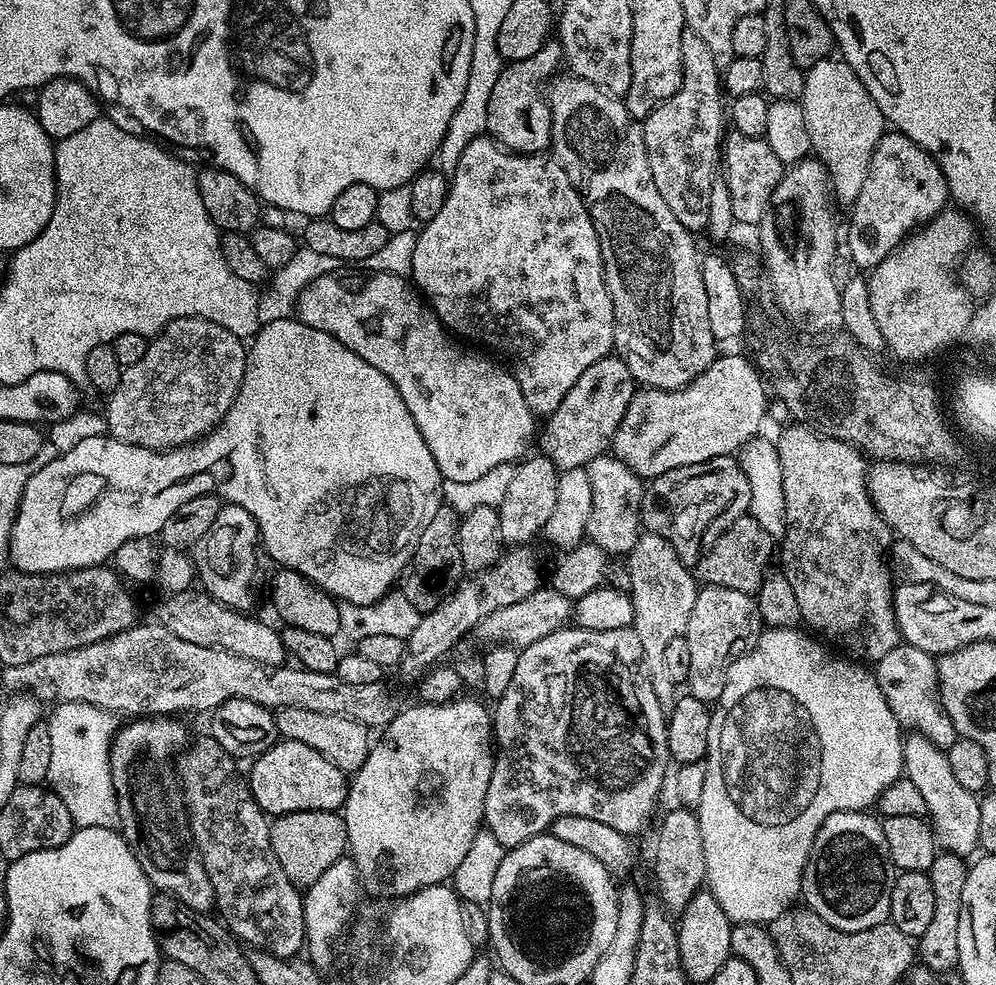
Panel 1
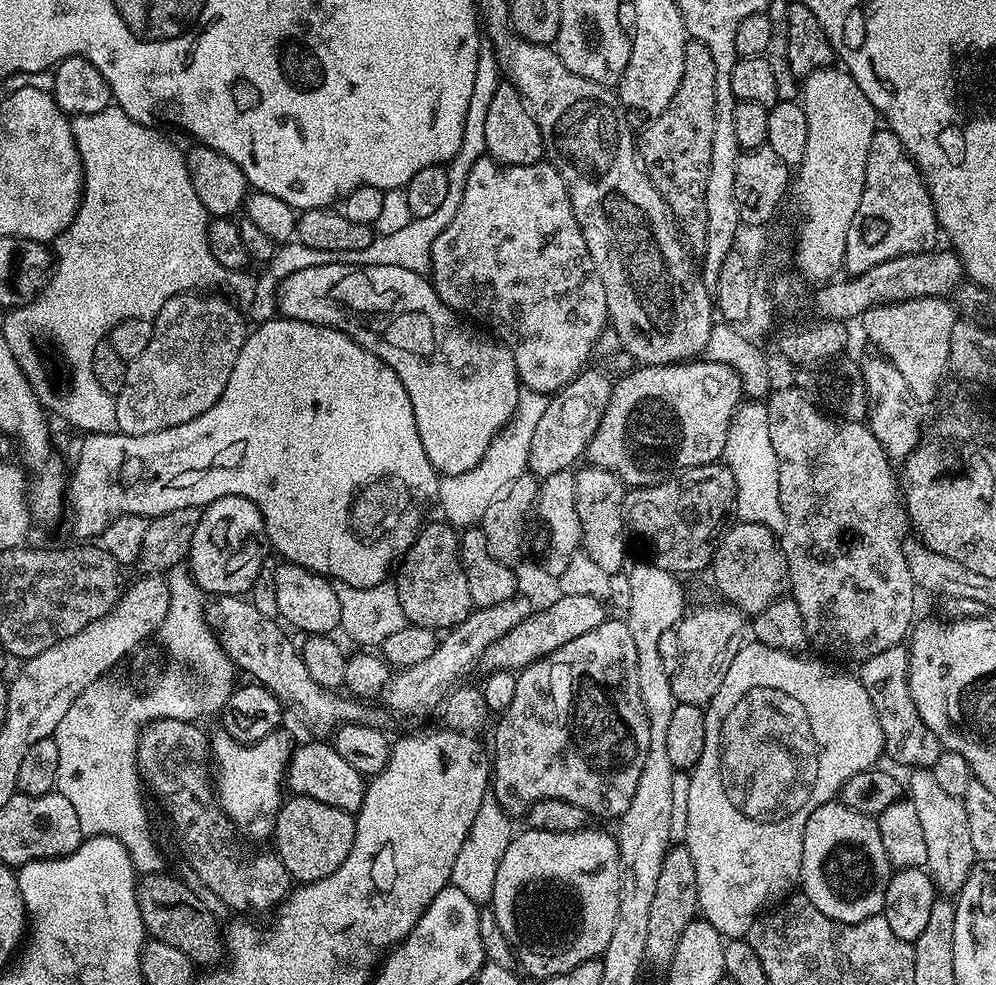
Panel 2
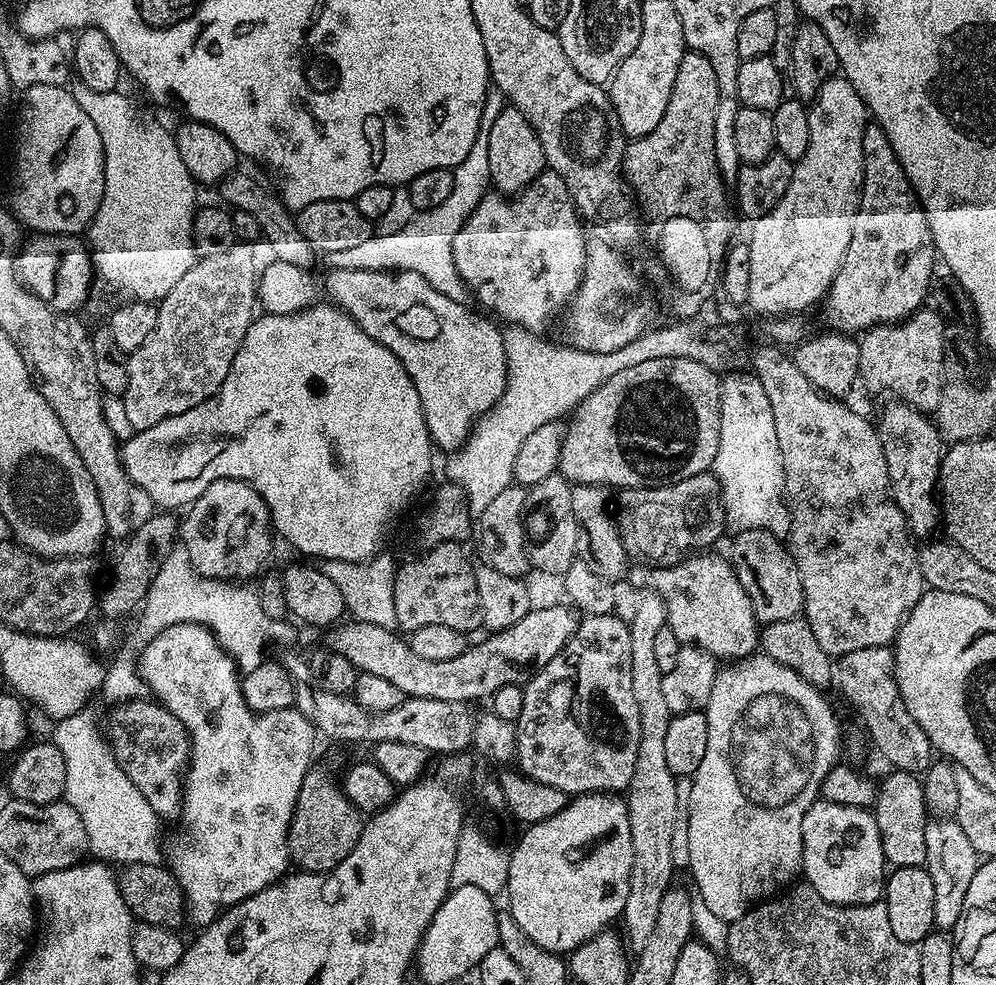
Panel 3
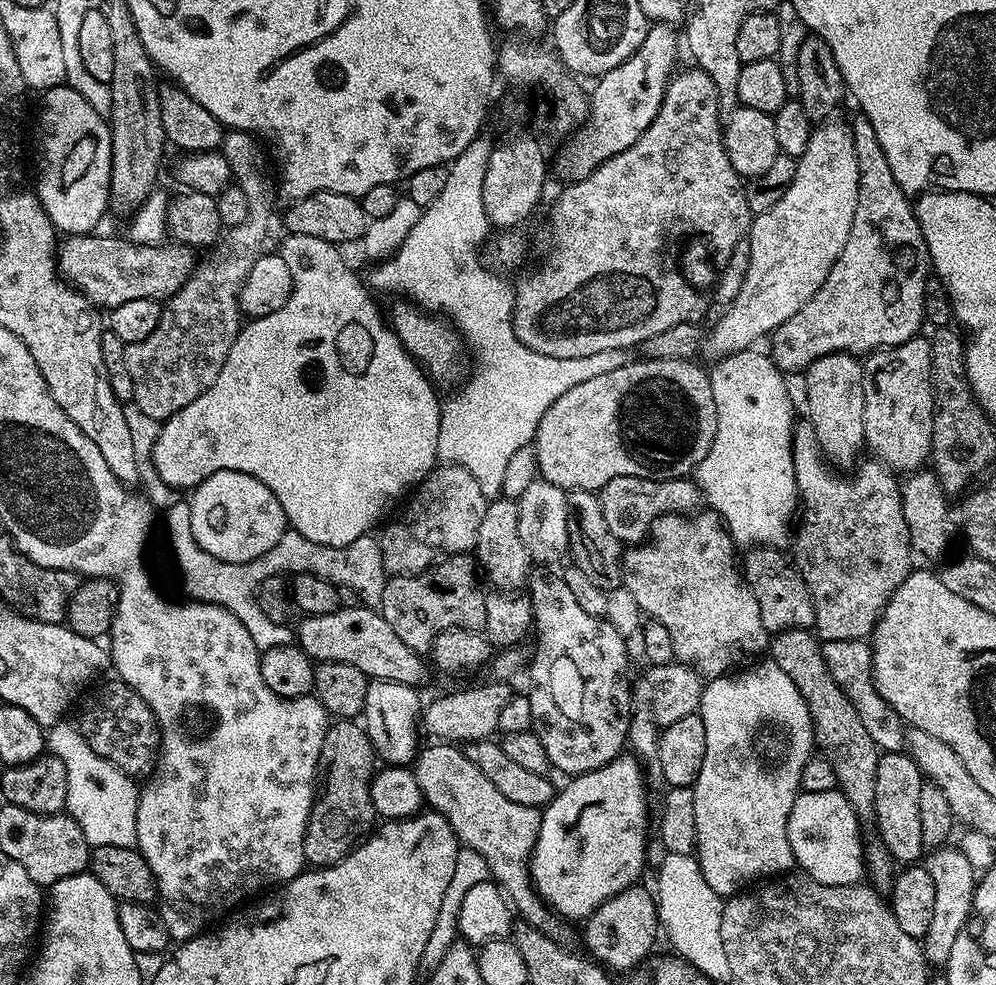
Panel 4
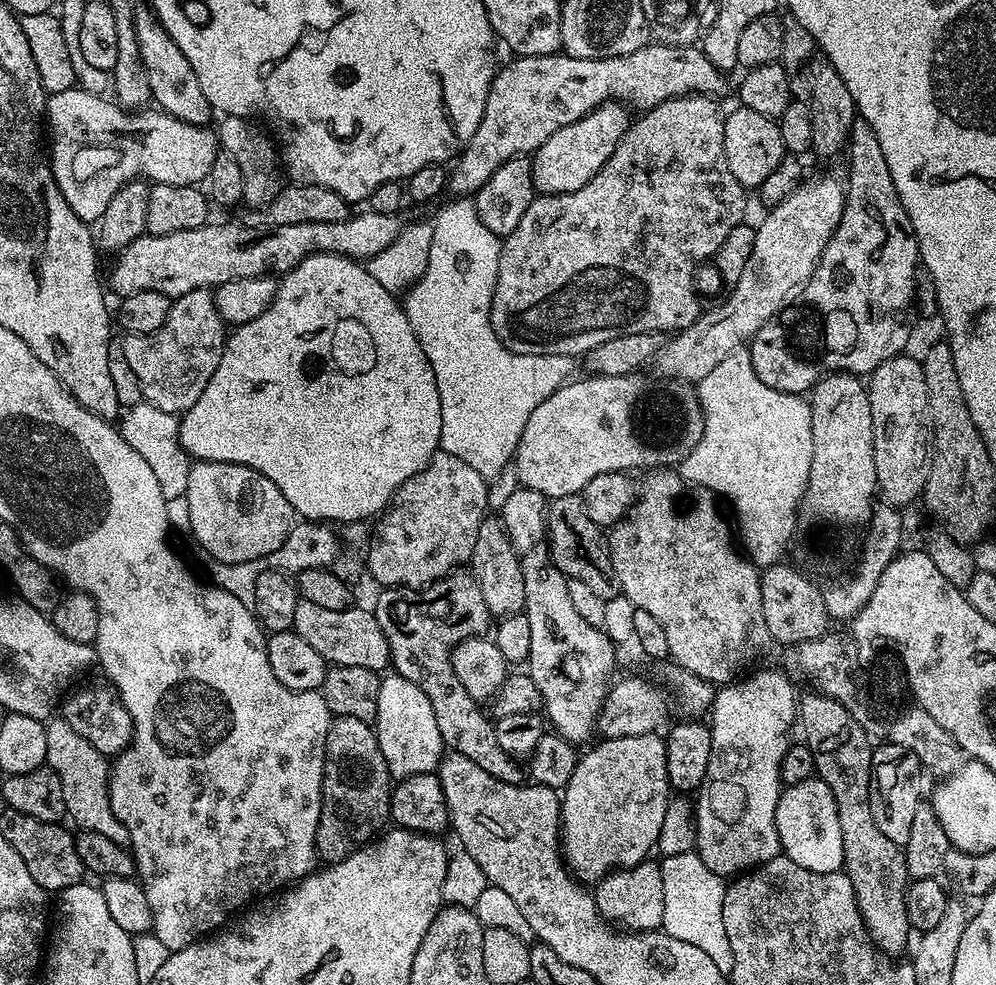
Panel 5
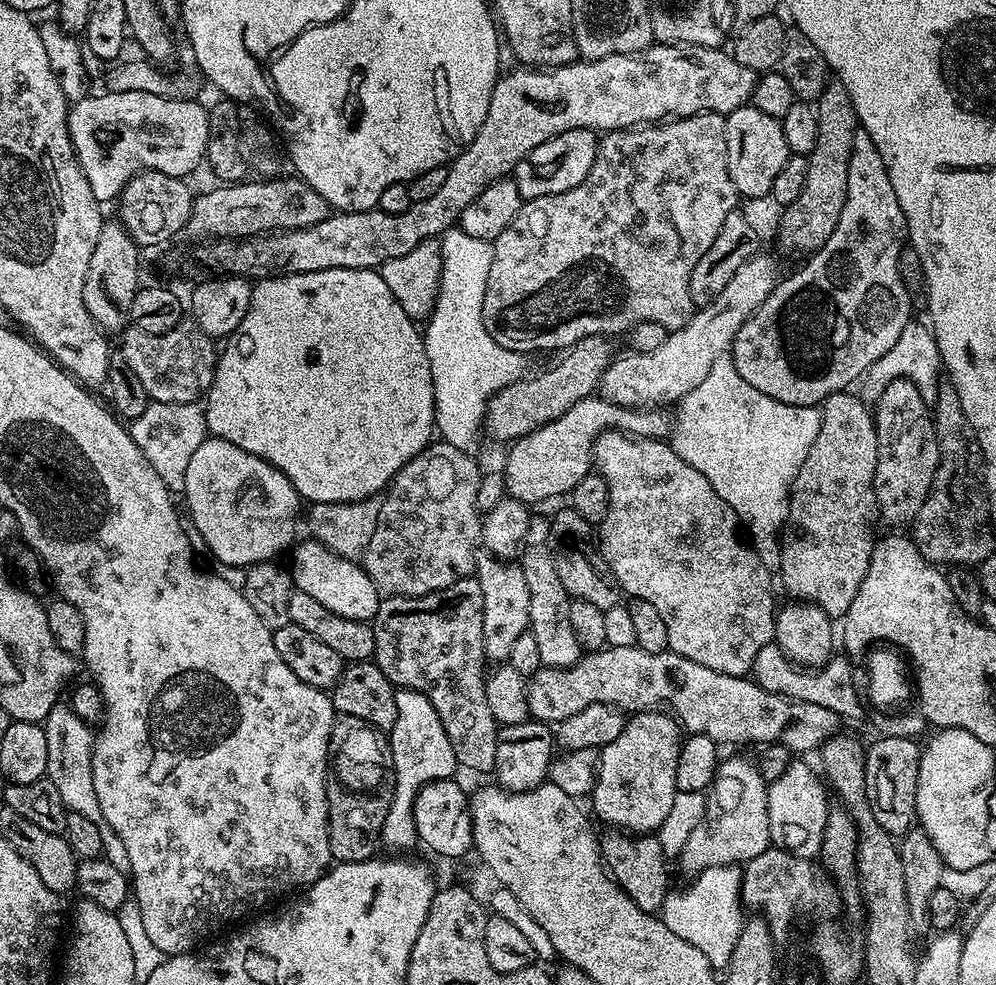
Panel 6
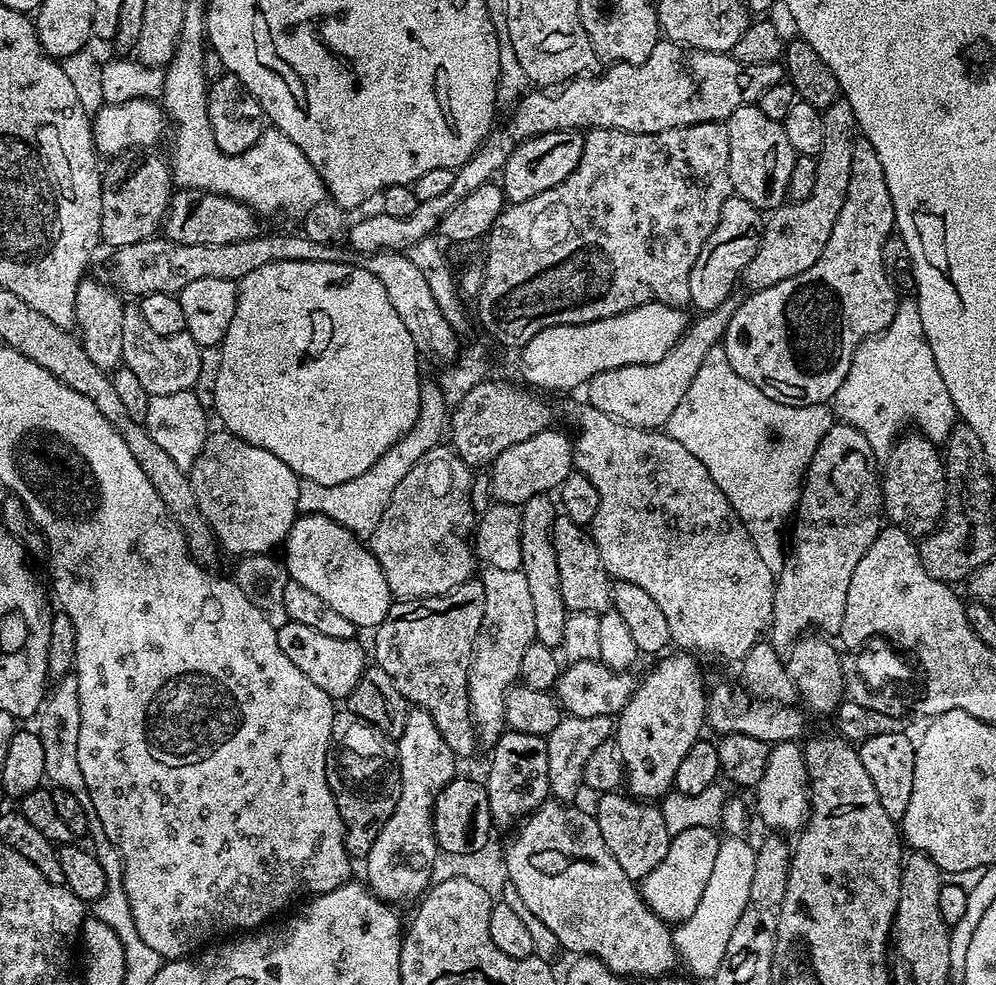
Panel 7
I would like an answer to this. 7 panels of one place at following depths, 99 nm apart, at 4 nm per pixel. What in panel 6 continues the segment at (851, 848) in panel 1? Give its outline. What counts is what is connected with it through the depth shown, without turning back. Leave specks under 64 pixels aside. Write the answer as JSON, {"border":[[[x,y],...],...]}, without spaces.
{"border":[[[796,758],[768,784],[768,817],[772,844],[785,848],[795,856],[819,857],[824,841],[826,818],[830,811],[830,792],[817,769],[807,764],[807,759]]]}

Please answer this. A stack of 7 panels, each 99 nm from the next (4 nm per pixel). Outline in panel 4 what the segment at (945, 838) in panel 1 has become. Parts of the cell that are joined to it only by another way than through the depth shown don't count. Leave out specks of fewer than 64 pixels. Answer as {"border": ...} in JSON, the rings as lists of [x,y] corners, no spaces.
{"border":[[[941,846],[931,849],[932,856],[926,861],[926,867],[930,878],[934,878],[934,915],[930,921],[930,930],[922,938],[924,958],[929,965],[947,965],[950,958],[950,950],[954,950],[954,942],[958,934],[962,934],[962,926],[966,926],[969,916],[972,914],[972,903],[978,883],[978,872],[972,868],[958,846]]]}

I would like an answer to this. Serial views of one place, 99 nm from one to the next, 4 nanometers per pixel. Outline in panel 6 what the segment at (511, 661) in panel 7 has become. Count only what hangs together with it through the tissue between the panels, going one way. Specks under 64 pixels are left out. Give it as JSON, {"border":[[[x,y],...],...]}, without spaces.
{"border":[[[487,550],[476,553],[474,579],[482,586],[482,642],[484,654],[489,661],[507,661],[514,641],[526,631],[530,614],[530,590],[526,587],[526,574],[522,574],[519,563],[500,560]]]}

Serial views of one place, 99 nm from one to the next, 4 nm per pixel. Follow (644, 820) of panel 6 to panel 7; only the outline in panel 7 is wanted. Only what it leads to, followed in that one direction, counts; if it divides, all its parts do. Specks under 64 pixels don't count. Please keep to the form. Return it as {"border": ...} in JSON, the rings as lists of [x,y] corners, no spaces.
{"border":[[[684,650],[675,654],[661,655],[644,680],[642,676],[614,724],[614,739],[624,763],[627,791],[649,802],[668,795],[675,785],[678,765],[686,758],[690,746],[701,739],[703,732],[700,731],[706,728],[708,698],[704,676],[696,661],[699,659]]]}

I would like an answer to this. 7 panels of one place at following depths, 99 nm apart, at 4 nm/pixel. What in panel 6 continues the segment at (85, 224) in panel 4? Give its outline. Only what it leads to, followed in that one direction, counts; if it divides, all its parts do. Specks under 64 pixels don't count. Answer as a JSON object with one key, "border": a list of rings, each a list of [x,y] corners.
{"border":[[[140,91],[101,93],[98,96],[86,95],[85,98],[75,101],[68,111],[68,132],[71,135],[76,160],[96,200],[115,201],[130,177],[136,176],[139,172],[158,172],[186,178],[199,163],[203,163],[207,152],[200,148],[200,140],[209,142],[209,116],[207,107],[202,106],[201,101],[170,99]]]}

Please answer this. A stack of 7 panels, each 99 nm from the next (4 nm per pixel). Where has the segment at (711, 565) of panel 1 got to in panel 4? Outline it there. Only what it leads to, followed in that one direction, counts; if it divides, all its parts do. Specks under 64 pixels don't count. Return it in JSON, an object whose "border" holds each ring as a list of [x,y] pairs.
{"border":[[[756,546],[749,552],[752,553],[745,560],[743,557],[742,571],[745,582],[750,586],[758,602],[764,629],[770,634],[795,628],[811,629],[816,622],[814,602],[810,598],[810,590],[800,577],[800,571],[796,569],[795,563],[779,548]]]}

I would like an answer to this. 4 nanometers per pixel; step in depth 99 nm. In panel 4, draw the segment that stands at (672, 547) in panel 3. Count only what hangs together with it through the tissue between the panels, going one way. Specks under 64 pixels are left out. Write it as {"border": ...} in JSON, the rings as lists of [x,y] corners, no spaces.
{"border":[[[633,476],[610,478],[610,482],[606,482],[606,486],[598,489],[598,495],[602,506],[602,518],[606,518],[606,526],[610,530],[610,534],[614,534],[614,538],[624,546],[643,544],[645,540],[649,539],[652,524],[659,516],[671,513],[673,510],[695,509],[697,507],[695,504],[701,503],[702,500],[700,487],[696,484],[695,479],[692,478],[683,480],[651,480],[650,478],[634,478]]]}

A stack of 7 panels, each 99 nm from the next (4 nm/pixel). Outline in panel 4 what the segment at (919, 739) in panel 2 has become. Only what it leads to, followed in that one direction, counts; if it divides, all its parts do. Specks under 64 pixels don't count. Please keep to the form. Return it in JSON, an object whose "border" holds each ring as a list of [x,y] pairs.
{"border":[[[867,639],[863,640],[826,640],[822,644],[826,666],[834,674],[834,682],[842,686],[846,698],[858,710],[858,718],[862,718],[862,726],[870,733],[870,738],[881,749],[896,750],[902,744],[902,728],[899,723],[888,724],[897,719],[895,710],[878,694],[878,690],[872,681],[872,645]]]}

